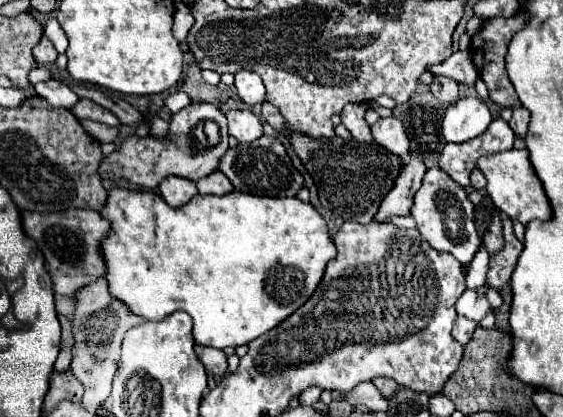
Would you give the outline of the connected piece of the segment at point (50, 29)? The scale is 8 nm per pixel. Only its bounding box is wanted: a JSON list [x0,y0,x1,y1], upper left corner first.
[45,16,67,54]

